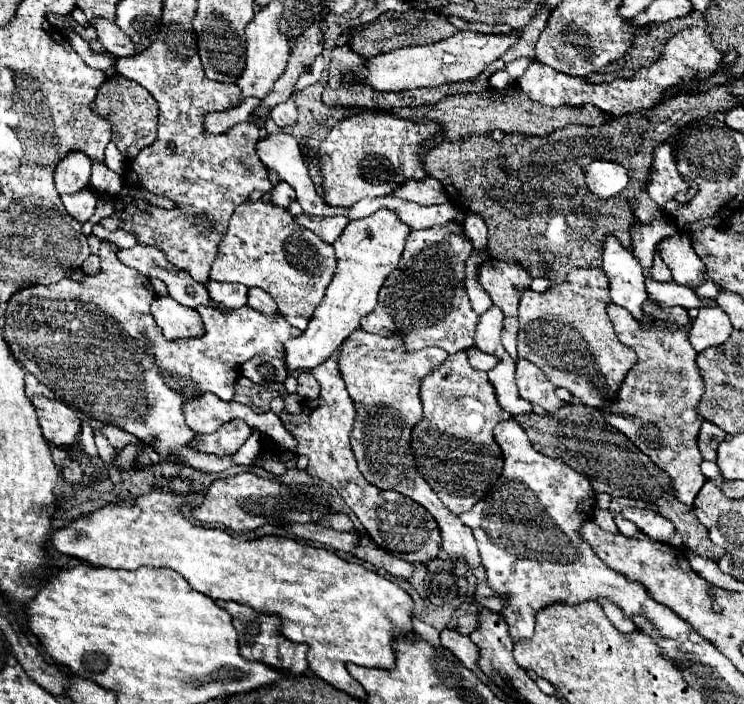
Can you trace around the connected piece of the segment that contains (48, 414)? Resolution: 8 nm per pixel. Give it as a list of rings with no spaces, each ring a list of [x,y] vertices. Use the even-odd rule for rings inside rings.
[[[33,396],[33,406],[43,430],[43,436],[57,448],[71,448],[79,442],[81,420],[61,400],[49,400],[45,396]]]

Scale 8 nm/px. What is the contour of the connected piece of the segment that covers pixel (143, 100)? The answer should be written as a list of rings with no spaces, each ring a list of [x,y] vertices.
[[[113,76],[105,80],[97,92],[99,94],[95,96],[95,102],[91,102],[91,110],[97,116],[111,122],[113,126],[111,140],[121,150],[125,160],[133,160],[143,148],[151,146],[157,136],[157,112],[159,110],[157,110],[155,98],[143,86],[135,84],[133,80],[125,80],[123,76]]]

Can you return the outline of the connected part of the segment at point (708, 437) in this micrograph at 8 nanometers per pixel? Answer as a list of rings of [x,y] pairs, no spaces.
[[[709,421],[703,422],[703,426],[701,426],[701,430],[699,430],[697,441],[704,460],[716,461],[717,446],[724,440],[725,435],[726,433],[723,432],[719,426],[715,426],[715,424],[711,424]]]

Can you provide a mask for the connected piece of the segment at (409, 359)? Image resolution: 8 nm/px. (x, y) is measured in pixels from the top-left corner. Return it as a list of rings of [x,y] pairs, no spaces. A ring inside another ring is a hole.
[[[357,328],[343,342],[337,364],[357,410],[357,418],[351,430],[351,450],[365,480],[375,484],[379,490],[399,492],[421,504],[437,520],[441,532],[441,550],[455,558],[463,556],[469,566],[479,566],[481,560],[471,528],[465,526],[459,516],[451,514],[439,496],[431,492],[431,486],[417,470],[411,452],[411,430],[423,416],[419,398],[421,380],[439,368],[447,356],[449,354],[441,348],[407,350],[401,336],[385,338]]]

